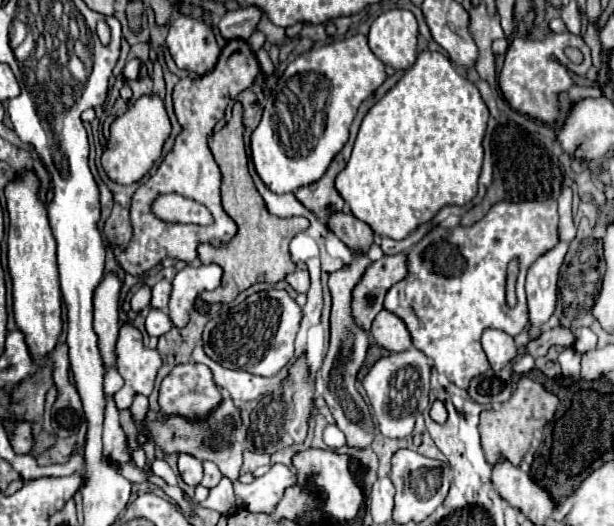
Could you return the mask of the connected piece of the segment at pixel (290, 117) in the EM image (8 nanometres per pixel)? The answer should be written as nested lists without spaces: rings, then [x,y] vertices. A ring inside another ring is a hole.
[[[353,35],[331,45],[323,45],[305,55],[299,55],[287,65],[279,77],[273,93],[263,107],[263,119],[251,135],[251,157],[261,181],[273,193],[295,193],[299,187],[307,187],[321,179],[333,157],[345,147],[349,139],[349,127],[357,115],[359,105],[387,79],[385,63],[373,55],[365,35]]]

